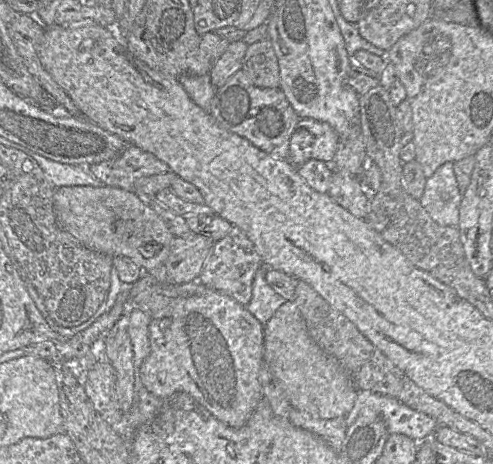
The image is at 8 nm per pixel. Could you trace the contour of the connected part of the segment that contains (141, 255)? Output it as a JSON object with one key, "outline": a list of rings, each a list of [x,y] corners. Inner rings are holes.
{"outline":[[[63,186],[53,197],[60,227],[87,248],[111,257],[127,256],[161,283],[166,283],[165,262],[175,236],[158,214],[135,192],[113,186]]]}

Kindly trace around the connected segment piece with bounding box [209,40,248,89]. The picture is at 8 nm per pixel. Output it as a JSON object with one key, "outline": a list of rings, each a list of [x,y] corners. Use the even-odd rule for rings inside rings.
{"outline":[[[242,40],[229,42],[225,52],[214,61],[209,76],[217,89],[242,69],[247,48],[248,45]]]}

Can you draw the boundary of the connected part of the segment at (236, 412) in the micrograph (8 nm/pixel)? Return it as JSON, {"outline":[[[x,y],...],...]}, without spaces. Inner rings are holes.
{"outline":[[[208,287],[202,295],[173,301],[151,316],[150,352],[140,367],[141,384],[162,400],[170,399],[177,393],[187,393],[219,421],[232,428],[241,428],[263,397],[259,380],[264,364],[263,327],[245,306]]]}

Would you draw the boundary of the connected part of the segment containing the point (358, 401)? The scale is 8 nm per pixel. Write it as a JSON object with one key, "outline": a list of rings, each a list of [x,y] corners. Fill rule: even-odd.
{"outline":[[[358,390],[353,408],[346,415],[346,425],[350,426],[364,408],[380,413],[385,421],[389,434],[402,434],[413,440],[433,437],[439,424],[430,416],[413,410],[399,400]]]}

